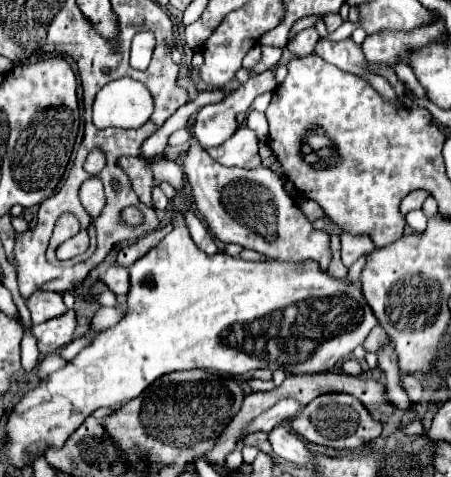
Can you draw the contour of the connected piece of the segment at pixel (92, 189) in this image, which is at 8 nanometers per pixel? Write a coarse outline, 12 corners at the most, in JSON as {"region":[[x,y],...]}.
{"region":[[102,181],[82,183],[80,201],[92,217],[106,205]]}

